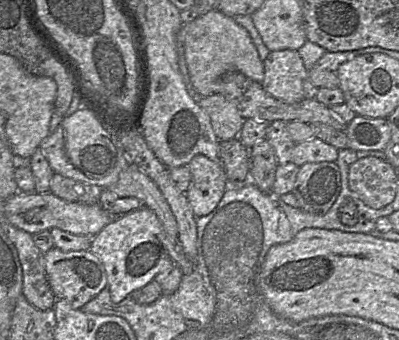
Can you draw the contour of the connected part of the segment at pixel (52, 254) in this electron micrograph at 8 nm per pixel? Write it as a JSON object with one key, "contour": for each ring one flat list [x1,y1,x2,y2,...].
{"contour":[[53,247,44,253,48,283,57,300,66,300,73,309,80,310,107,287,107,275,101,260,89,250,65,252]]}

